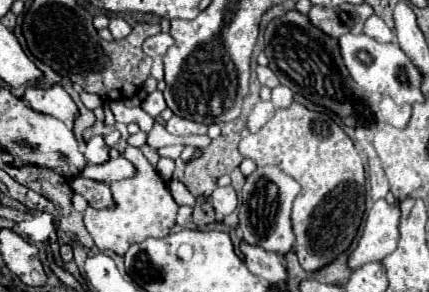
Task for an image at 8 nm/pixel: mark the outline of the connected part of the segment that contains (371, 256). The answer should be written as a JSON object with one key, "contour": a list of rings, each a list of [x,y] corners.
{"contour":[[[377,200],[369,210],[363,236],[359,238],[357,248],[349,254],[347,266],[351,270],[357,270],[367,262],[379,262],[387,254],[391,254],[399,238],[397,224],[399,224],[399,208],[389,206],[385,200]]]}

